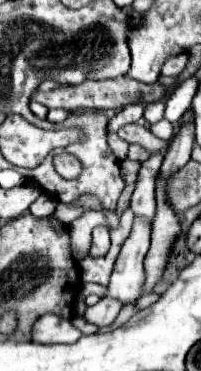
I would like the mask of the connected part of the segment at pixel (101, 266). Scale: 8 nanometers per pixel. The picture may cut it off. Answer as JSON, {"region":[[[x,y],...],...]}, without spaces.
{"region":[[[111,230],[111,250],[107,252],[107,256],[99,256],[99,258],[87,256],[77,264],[81,280],[83,282],[97,282],[101,286],[107,286],[113,264],[115,264],[115,258],[119,254],[119,248],[121,248],[121,232]]]}

